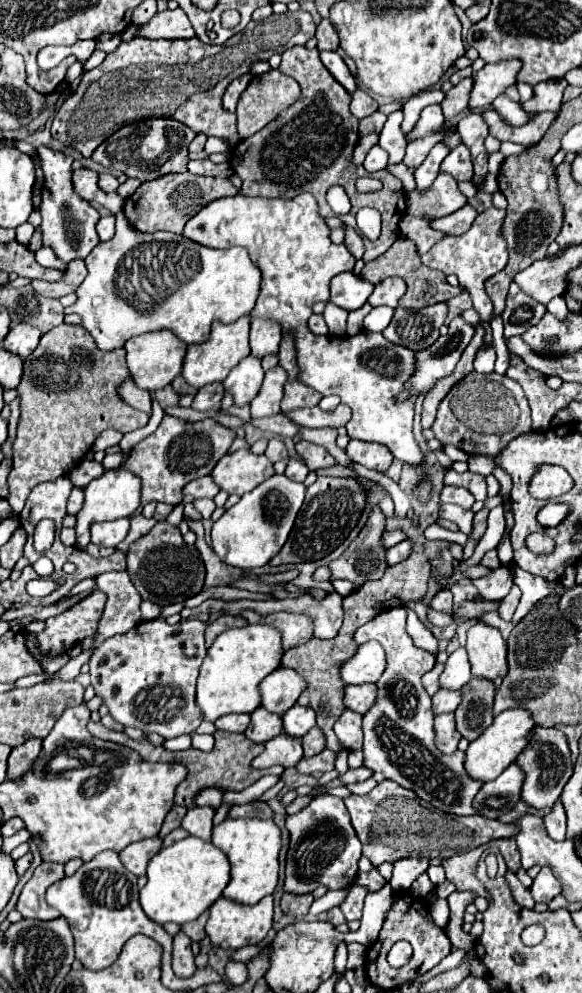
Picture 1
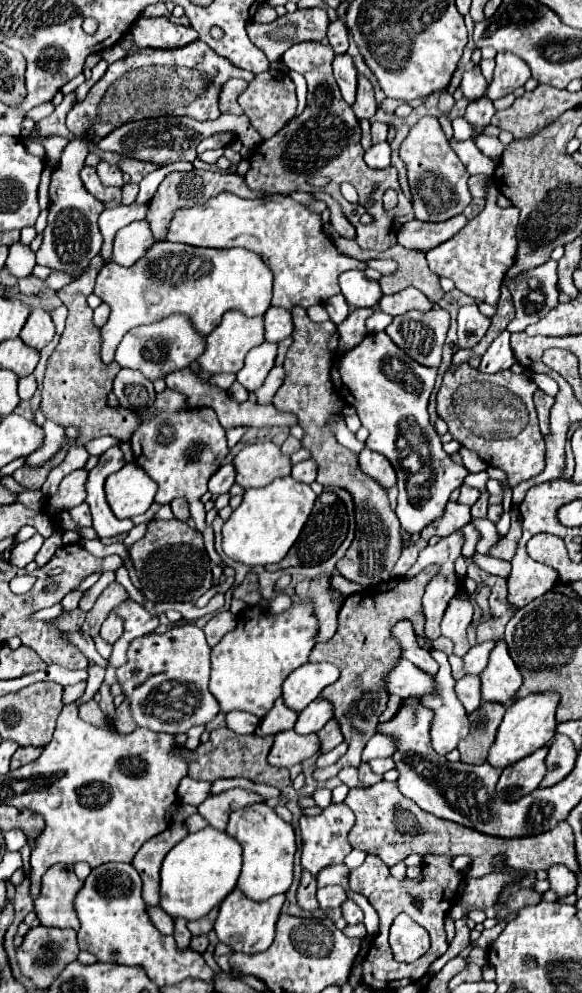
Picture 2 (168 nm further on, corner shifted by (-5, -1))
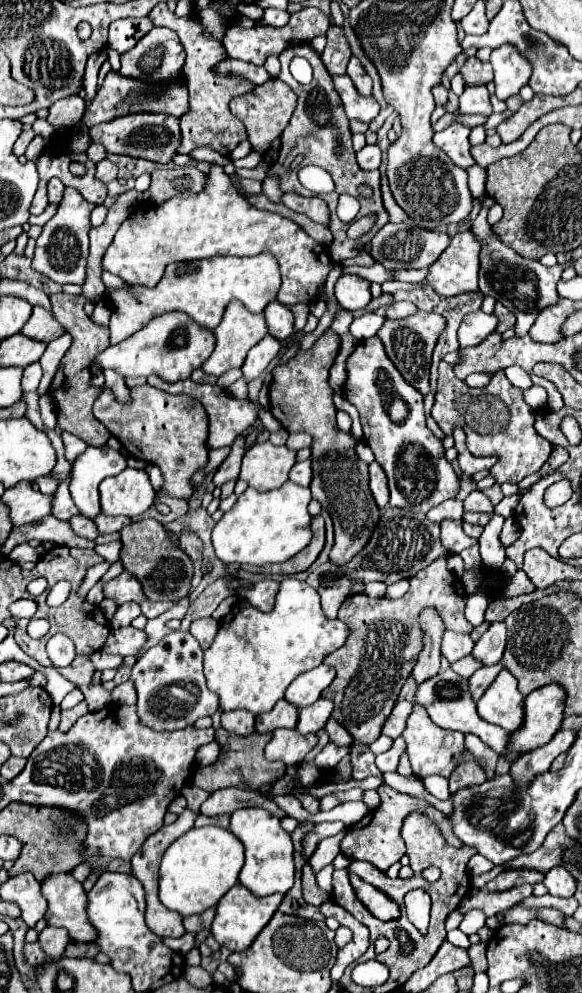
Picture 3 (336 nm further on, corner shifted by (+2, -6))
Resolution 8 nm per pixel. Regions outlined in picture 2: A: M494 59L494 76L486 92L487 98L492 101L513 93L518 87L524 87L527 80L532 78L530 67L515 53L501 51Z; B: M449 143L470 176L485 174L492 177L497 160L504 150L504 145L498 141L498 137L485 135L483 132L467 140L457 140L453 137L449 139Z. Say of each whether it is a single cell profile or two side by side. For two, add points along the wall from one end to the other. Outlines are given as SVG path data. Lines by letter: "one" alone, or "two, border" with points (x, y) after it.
A: one
B: two, border (473, 137), (476, 146), (496, 161)

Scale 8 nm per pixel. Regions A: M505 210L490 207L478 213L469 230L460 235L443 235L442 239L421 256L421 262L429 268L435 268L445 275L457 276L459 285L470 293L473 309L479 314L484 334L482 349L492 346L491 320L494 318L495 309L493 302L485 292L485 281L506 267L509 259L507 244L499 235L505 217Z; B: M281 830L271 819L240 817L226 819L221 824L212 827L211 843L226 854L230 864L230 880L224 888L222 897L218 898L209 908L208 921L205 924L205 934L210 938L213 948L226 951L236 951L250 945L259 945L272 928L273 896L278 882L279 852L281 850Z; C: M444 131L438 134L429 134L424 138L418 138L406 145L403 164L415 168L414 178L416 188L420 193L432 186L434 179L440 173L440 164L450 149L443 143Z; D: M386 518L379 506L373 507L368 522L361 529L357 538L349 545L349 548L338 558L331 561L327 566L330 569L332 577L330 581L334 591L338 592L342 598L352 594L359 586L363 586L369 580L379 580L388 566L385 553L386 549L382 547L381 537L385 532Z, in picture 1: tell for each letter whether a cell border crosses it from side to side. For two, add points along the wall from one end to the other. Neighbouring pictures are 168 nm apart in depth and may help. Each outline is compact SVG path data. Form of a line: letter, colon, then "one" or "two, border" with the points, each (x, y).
A: one
B: two, border (271, 895), (265, 895), (252, 904), (239, 903), (227, 897), (222, 897)
C: two, border (442, 141), (440, 140), (436, 143), (429, 150), (421, 164), (415, 168)
D: two, border (331, 582), (339, 578), (349, 579), (358, 586)

